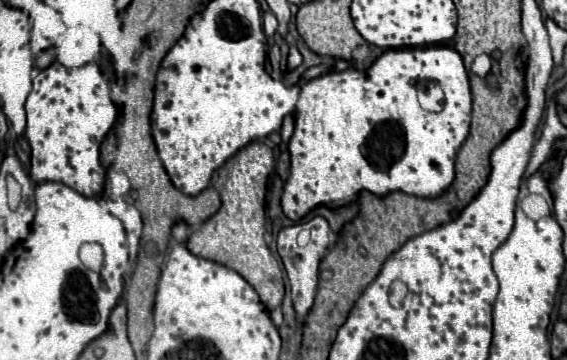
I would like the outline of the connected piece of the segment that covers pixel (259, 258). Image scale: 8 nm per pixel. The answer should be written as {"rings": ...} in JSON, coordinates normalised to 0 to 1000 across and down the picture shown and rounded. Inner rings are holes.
{"rings":[[[443,394],[425,411],[414,433],[407,433],[386,472],[379,472],[372,494],[372,517],[390,544],[390,583],[376,594],[365,617],[354,622],[351,639],[337,644],[330,667],[330,689],[344,711],[362,711],[365,722],[383,722],[383,733],[397,733],[414,756],[425,756],[439,789],[446,789],[450,811],[460,822],[460,839],[471,861],[485,861],[503,817],[499,761],[481,717],[478,694],[467,675],[467,539],[474,522],[478,486],[485,475],[483,422],[464,394]]]}

